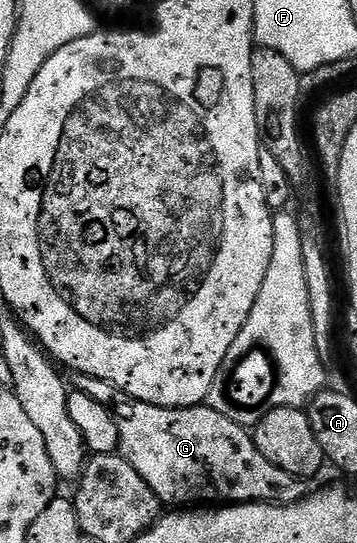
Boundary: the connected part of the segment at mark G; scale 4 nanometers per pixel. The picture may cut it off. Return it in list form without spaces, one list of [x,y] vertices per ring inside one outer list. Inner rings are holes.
[[[82,373],[76,374],[72,379],[74,381],[71,381],[71,385],[76,392],[91,395],[95,403],[103,403],[103,407],[109,409],[119,431],[119,456],[131,463],[135,471],[139,471],[143,483],[147,483],[147,487],[155,491],[162,506],[197,507],[205,503],[201,501],[217,501],[213,503],[224,503],[226,506],[248,505],[251,501],[263,501],[267,505],[290,505],[307,496],[306,482],[302,478],[275,467],[275,463],[271,463],[263,455],[263,451],[259,451],[252,432],[246,426],[227,419],[227,415],[219,415],[219,411],[209,408],[208,404],[192,405],[186,409],[168,409],[143,403],[103,379]]]

